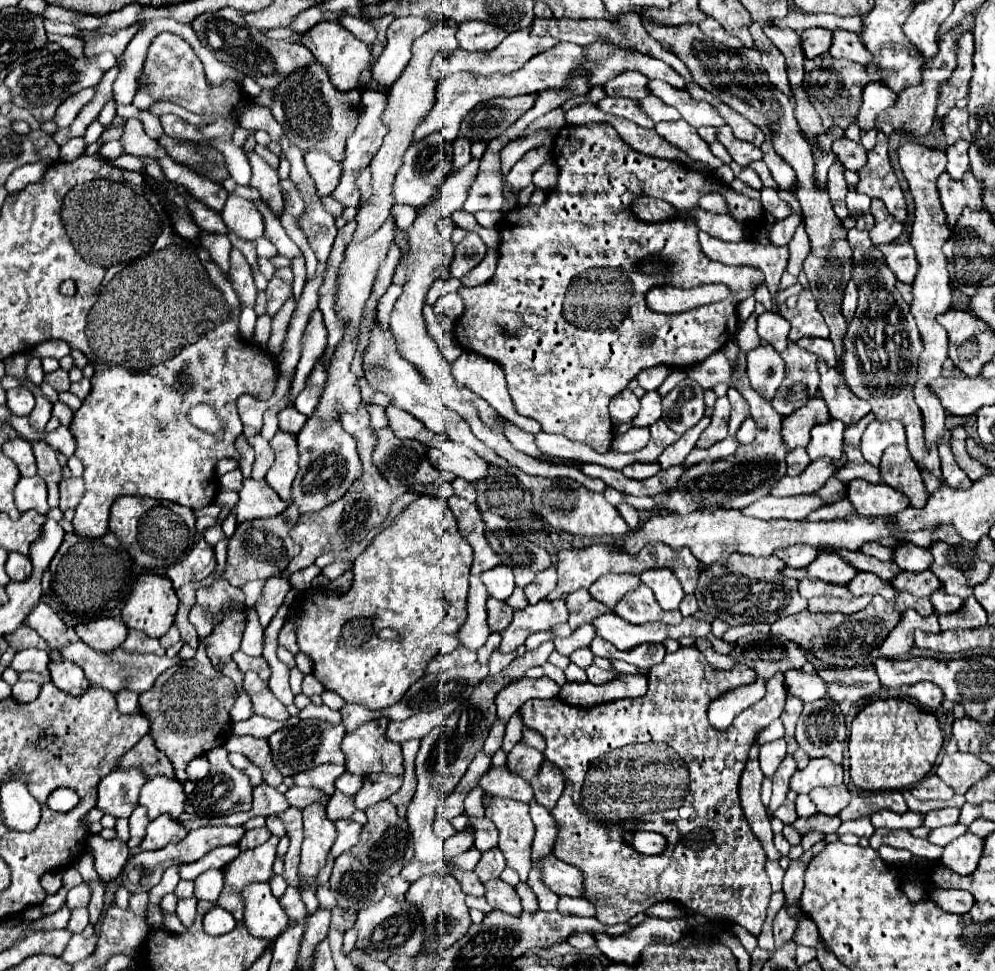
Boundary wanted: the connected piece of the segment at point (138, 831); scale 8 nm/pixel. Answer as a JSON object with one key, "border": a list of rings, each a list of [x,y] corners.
{"border":[[[137,806],[133,810],[133,814],[129,816],[129,828],[131,828],[131,838],[127,842],[131,854],[137,854],[139,852],[139,844],[145,836],[145,828],[149,824],[149,818],[147,818],[147,810],[143,806]]]}

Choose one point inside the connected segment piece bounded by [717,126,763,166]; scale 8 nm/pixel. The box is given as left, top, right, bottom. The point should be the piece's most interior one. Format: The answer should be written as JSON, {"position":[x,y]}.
{"position":[743,153]}

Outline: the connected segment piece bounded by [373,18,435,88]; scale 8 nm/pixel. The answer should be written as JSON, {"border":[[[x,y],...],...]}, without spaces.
{"border":[[[395,18],[387,30],[387,44],[373,64],[373,76],[379,84],[391,86],[411,60],[411,44],[433,26],[433,18]]]}

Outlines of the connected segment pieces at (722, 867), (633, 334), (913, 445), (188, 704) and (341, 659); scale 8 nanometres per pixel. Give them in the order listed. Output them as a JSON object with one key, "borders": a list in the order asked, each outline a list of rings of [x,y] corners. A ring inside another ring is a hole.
{"borders":[[[[689,646],[689,648],[679,648],[673,654],[667,654],[663,664],[657,664],[655,668],[649,670],[649,690],[641,698],[613,700],[591,708],[569,706],[559,698],[527,700],[521,706],[523,722],[529,728],[535,728],[547,740],[547,748],[543,756],[549,762],[553,762],[565,776],[565,790],[557,800],[557,806],[551,810],[551,816],[559,824],[559,836],[557,836],[553,854],[559,860],[571,866],[577,866],[585,874],[583,897],[597,906],[595,918],[599,922],[603,924],[627,922],[635,914],[645,912],[653,902],[673,900],[683,904],[683,908],[687,908],[689,912],[705,914],[713,922],[717,920],[717,922],[741,924],[755,936],[761,932],[765,910],[771,896],[771,884],[765,872],[767,856],[763,852],[763,846],[759,844],[759,840],[755,840],[755,834],[751,832],[743,816],[743,808],[739,800],[739,776],[743,774],[749,746],[753,744],[757,732],[769,726],[783,712],[787,690],[783,684],[783,674],[777,672],[773,678],[767,680],[765,698],[761,698],[751,708],[743,710],[725,732],[715,732],[707,724],[707,716],[705,716],[707,704],[715,696],[731,690],[733,686],[745,684],[743,680],[747,682],[757,680],[755,670],[753,672],[749,670],[743,674],[743,668],[745,666],[739,664],[739,668],[729,672],[713,670],[705,662],[703,654],[695,646]],[[629,742],[665,742],[665,744],[629,744]],[[603,752],[611,752],[603,768],[643,768],[643,772],[647,772],[647,764],[667,764],[667,760],[671,760],[671,752],[675,752],[675,756],[683,756],[683,762],[687,764],[687,776],[691,776],[691,792],[687,792],[687,800],[677,804],[677,808],[663,808],[663,812],[659,814],[641,816],[641,820],[635,820],[635,824],[631,826],[631,832],[657,830],[665,834],[669,840],[669,848],[661,856],[645,856],[635,852],[635,848],[631,848],[629,842],[625,840],[625,834],[621,832],[619,824],[607,824],[607,820],[595,820],[595,816],[587,816],[587,812],[579,808],[579,788],[583,788],[583,776],[587,776],[587,768],[591,768],[591,764],[595,764],[595,760],[599,760]]],[[[611,124],[561,128],[553,146],[553,162],[559,168],[559,178],[545,202],[539,206],[521,206],[503,216],[499,226],[501,246],[495,276],[487,284],[459,288],[459,294],[465,300],[465,312],[455,324],[455,338],[461,348],[481,354],[503,368],[513,406],[521,416],[537,420],[549,434],[563,434],[597,452],[607,452],[613,440],[613,426],[609,420],[611,398],[623,392],[645,368],[659,364],[689,368],[721,350],[727,340],[735,338],[739,328],[735,312],[739,294],[745,292],[747,298],[753,294],[753,288],[763,282],[763,274],[755,268],[725,266],[707,258],[697,240],[699,228],[691,218],[643,222],[633,214],[633,202],[639,196],[651,196],[687,210],[699,202],[701,194],[715,190],[727,198],[731,216],[741,222],[751,220],[751,230],[757,228],[757,222],[761,224],[763,208],[757,200],[745,198],[731,188],[721,188],[717,178],[713,180],[713,174],[705,176],[691,166],[635,152],[621,140]],[[649,256],[669,264],[667,274],[641,274],[639,262]],[[707,282],[727,282],[737,298],[671,316],[651,312],[645,304],[645,294],[653,286],[671,284],[677,288],[693,288]]],[[[851,228],[847,234],[849,246],[853,248],[853,276],[851,280],[855,284],[859,284],[859,304],[857,304],[857,312],[853,316],[853,320],[849,322],[849,330],[847,336],[843,338],[843,352],[839,358],[841,364],[841,374],[845,376],[847,386],[851,388],[851,392],[855,396],[859,396],[861,400],[867,400],[873,406],[873,414],[877,420],[885,422],[885,420],[901,420],[905,424],[907,430],[907,448],[911,452],[911,456],[923,464],[925,468],[933,470],[935,474],[939,474],[939,456],[937,456],[937,448],[933,446],[931,450],[927,450],[925,440],[923,440],[923,416],[919,412],[919,406],[915,404],[913,398],[913,384],[915,384],[915,376],[917,376],[917,358],[923,350],[915,320],[909,312],[909,304],[899,296],[895,284],[897,284],[897,276],[889,270],[883,252],[871,244],[869,240],[869,232],[867,230],[855,230]],[[895,302],[895,336],[889,336],[889,318],[891,318],[891,306]]],[[[195,604],[189,612],[189,620],[199,637],[199,648],[191,660],[181,660],[173,668],[165,670],[155,686],[139,694],[139,708],[151,722],[151,734],[155,746],[171,760],[179,782],[187,780],[187,764],[217,746],[223,746],[231,736],[229,710],[235,702],[235,684],[217,672],[207,656],[205,638],[218,624],[217,617],[209,614],[209,608]]],[[[419,496],[357,556],[353,564],[353,584],[347,592],[333,594],[329,590],[311,590],[301,596],[291,620],[301,652],[313,662],[313,676],[325,690],[339,694],[345,702],[363,704],[369,710],[383,710],[397,704],[411,684],[421,680],[437,654],[453,652],[459,646],[459,628],[467,620],[471,564],[473,548],[459,534],[457,520],[447,500]],[[381,628],[395,630],[399,640],[381,640],[377,636]]]]}

